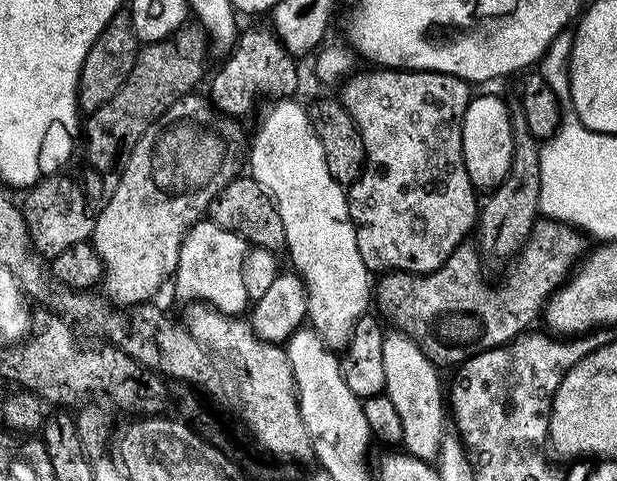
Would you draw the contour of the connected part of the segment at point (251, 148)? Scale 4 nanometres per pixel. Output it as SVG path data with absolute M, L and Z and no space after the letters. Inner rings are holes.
M275 101L263 116L258 135L253 135L248 146L248 174L274 201L280 220L284 220L284 250L290 253L289 265L306 286L309 325L326 346L338 352L372 302L372 271L364 264L356 244L347 191L332 180L332 172L324 164L324 148L320 148L307 107L294 101Z

